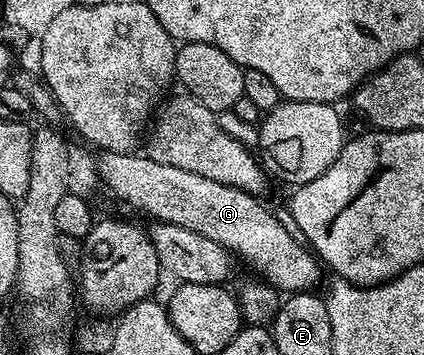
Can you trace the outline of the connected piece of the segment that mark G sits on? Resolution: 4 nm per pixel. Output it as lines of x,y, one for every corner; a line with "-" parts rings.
105,151
97,161
98,175
119,200
126,201
133,209
142,209
153,221
175,223
187,227
187,231
207,235
207,239
222,245
234,258
241,260
242,257
282,294
307,293
318,288
322,262
294,236
288,224
285,226
271,210
261,206
260,196
215,183
215,179
203,179
203,175
195,175
195,171
183,171
183,167
171,167
147,155
137,155
133,151

